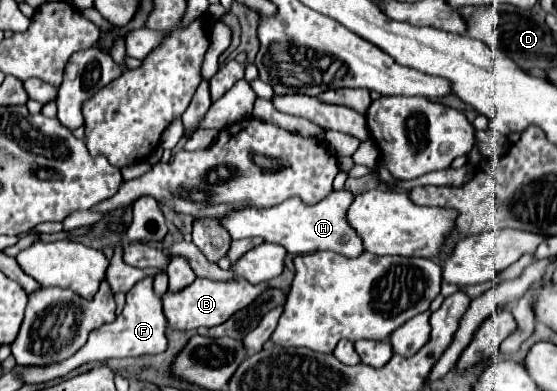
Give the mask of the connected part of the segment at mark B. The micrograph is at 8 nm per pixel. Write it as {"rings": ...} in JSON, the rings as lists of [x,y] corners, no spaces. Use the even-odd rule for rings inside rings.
{"rings":[[[197,277],[191,287],[185,287],[177,293],[165,291],[161,297],[163,313],[167,317],[167,323],[171,329],[197,329],[197,327],[215,327],[225,323],[235,311],[247,307],[251,301],[257,299],[259,293],[263,293],[269,285],[251,285],[245,279],[233,279],[233,281],[211,281]]]}

